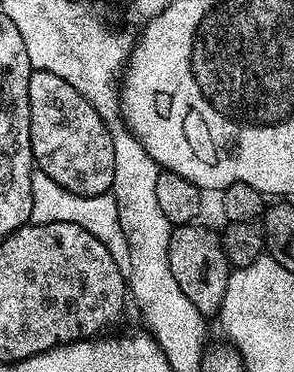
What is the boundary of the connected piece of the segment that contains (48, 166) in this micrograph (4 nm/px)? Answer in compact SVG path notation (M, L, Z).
M32 70L29 76L31 157L51 180L74 194L106 194L113 184L113 136L97 116L97 108L53 72Z

